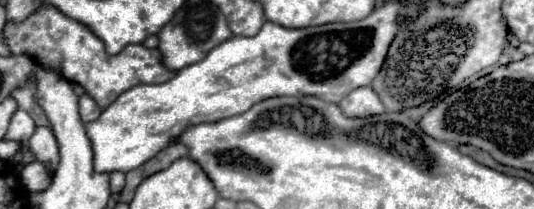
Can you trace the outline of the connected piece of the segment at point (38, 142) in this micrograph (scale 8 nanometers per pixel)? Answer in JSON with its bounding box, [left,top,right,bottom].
[28,127,58,171]

